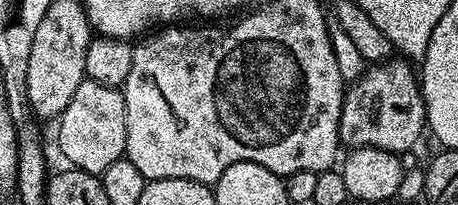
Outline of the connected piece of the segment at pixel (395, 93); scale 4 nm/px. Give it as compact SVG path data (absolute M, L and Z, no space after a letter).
M393 58L388 62L377 62L366 67L356 84L348 85L341 111L341 144L349 150L378 148L387 152L405 154L417 144L417 139L427 128L425 100L421 96L421 85L414 65L404 58Z

